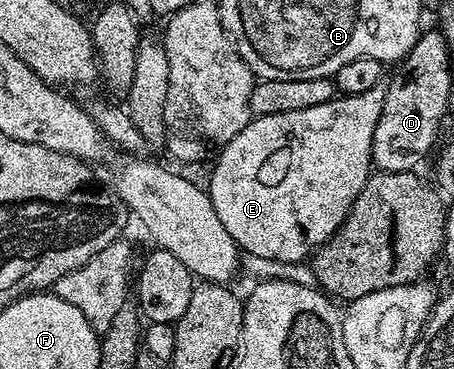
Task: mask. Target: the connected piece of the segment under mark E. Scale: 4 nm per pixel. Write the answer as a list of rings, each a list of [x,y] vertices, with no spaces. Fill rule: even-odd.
[[[378,83],[369,93],[359,93],[357,95],[345,95],[325,101],[325,105],[313,105],[313,109],[293,109],[293,113],[273,113],[272,115],[260,115],[252,118],[250,123],[237,133],[229,142],[224,143],[214,160],[212,183],[209,190],[213,209],[217,217],[221,217],[221,225],[233,237],[235,246],[240,252],[256,255],[257,257],[272,258],[273,261],[283,261],[291,263],[304,262],[314,252],[315,248],[322,245],[334,231],[342,227],[347,221],[347,214],[351,211],[353,201],[357,193],[365,185],[365,181],[373,173],[373,164],[371,162],[371,150],[373,149],[373,129],[377,129],[377,121],[381,117],[381,109],[385,105],[387,96],[387,83]]]

